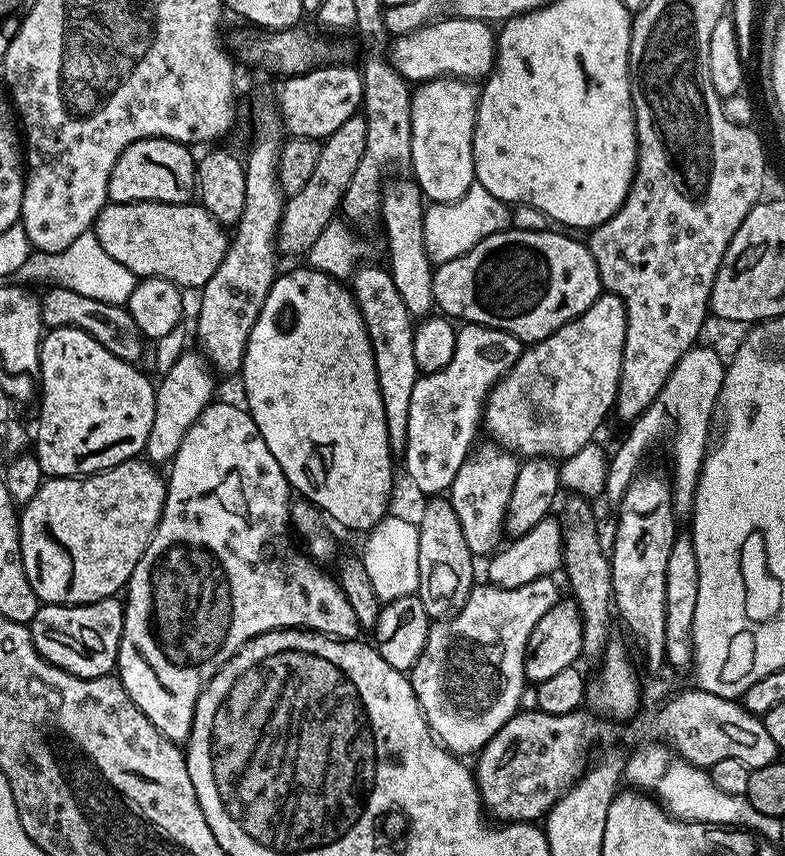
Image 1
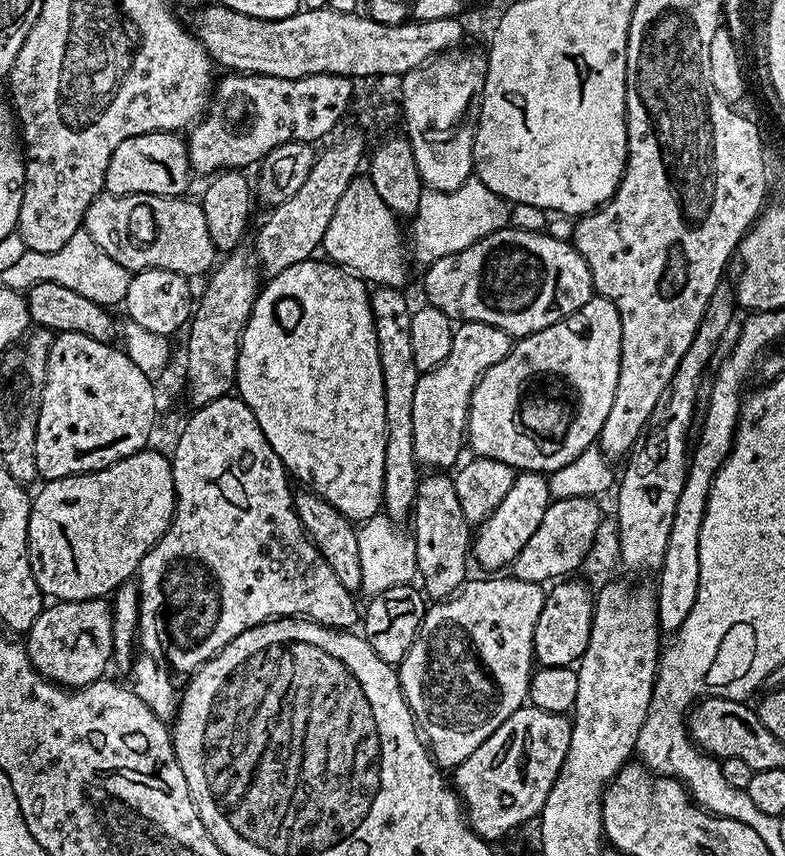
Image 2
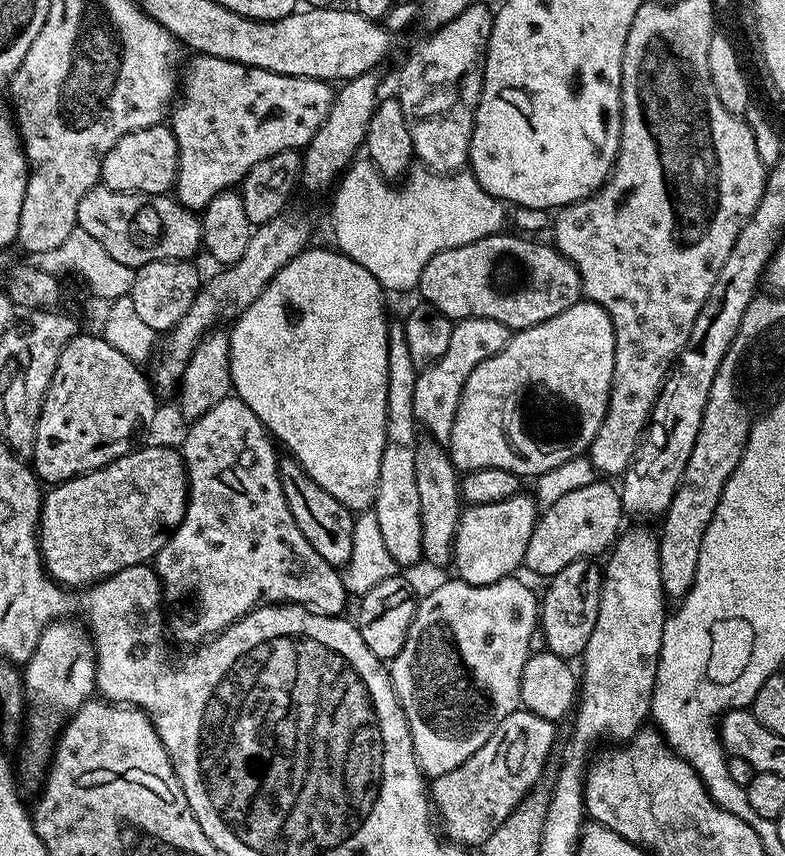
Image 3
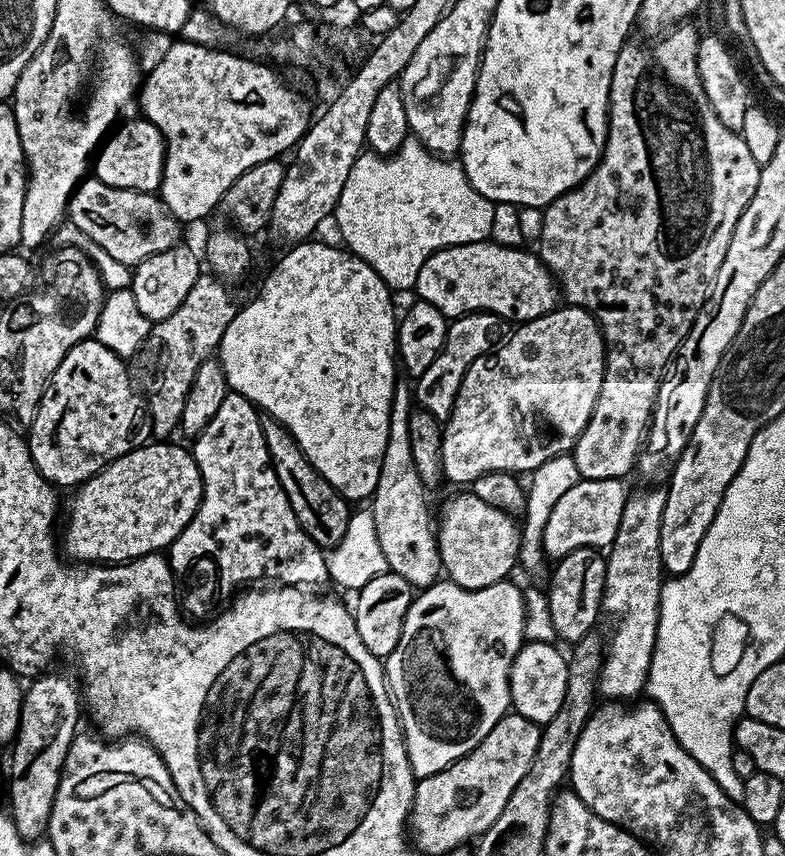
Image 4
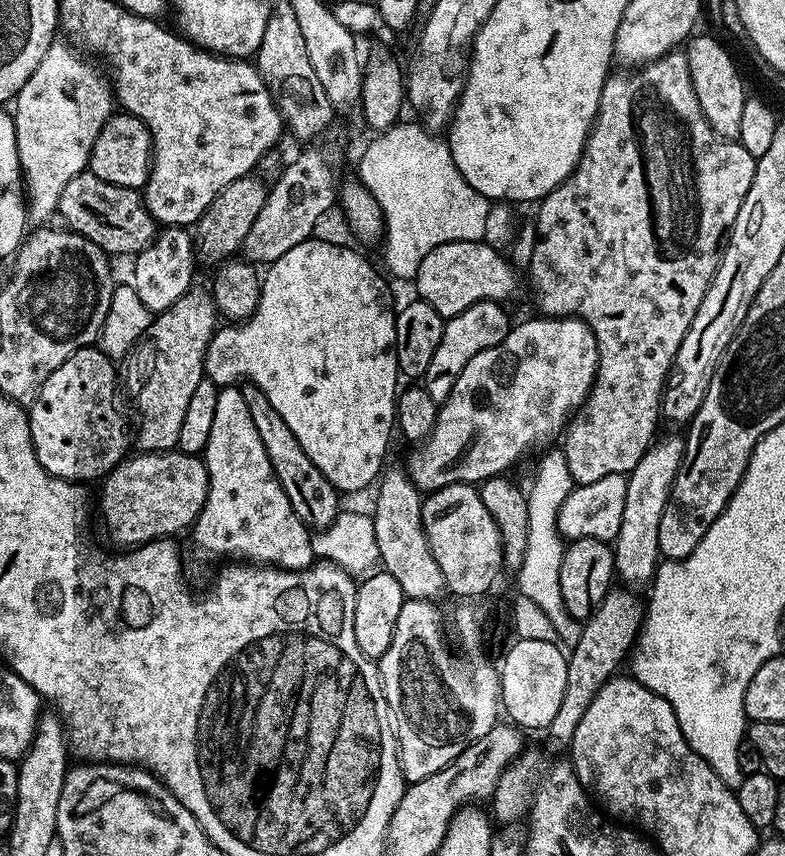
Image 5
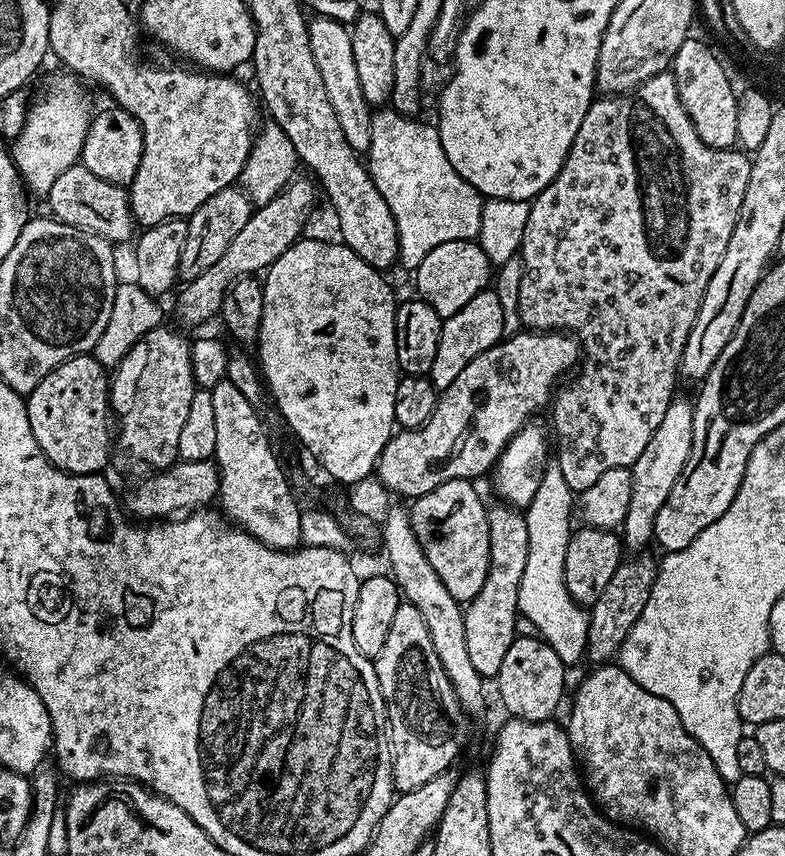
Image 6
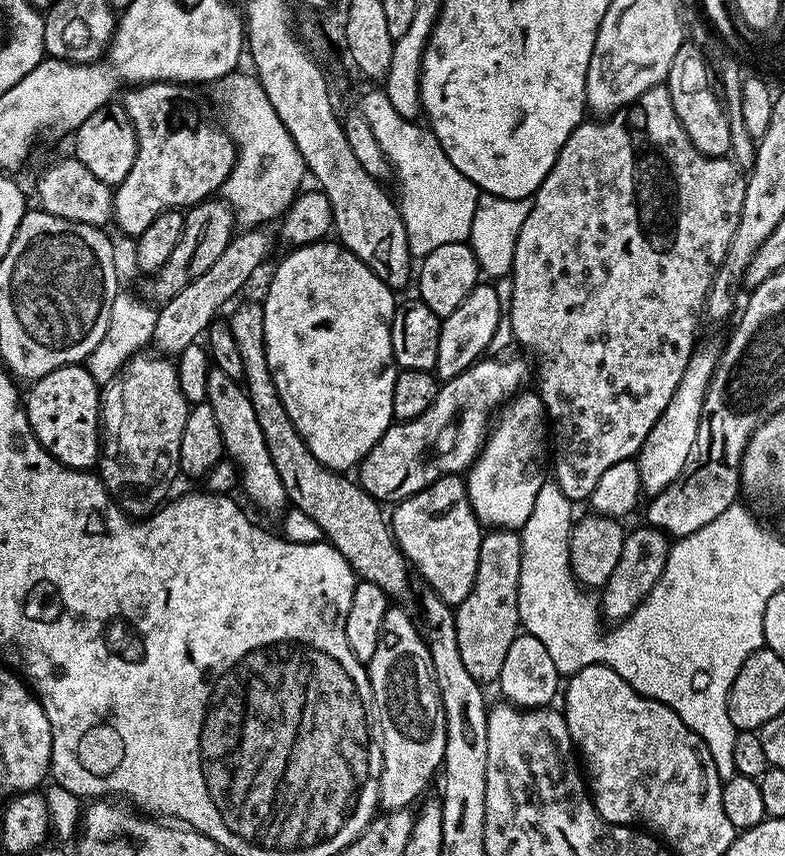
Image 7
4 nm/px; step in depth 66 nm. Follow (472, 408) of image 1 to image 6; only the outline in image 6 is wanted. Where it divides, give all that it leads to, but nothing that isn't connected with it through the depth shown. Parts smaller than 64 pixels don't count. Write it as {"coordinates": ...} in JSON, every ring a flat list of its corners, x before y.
{"coordinates":[[485,290,474,294,458,314,443,317,440,325,440,341,438,342,438,354,434,354,434,366,430,373,432,385,438,390,446,389,478,354,490,350,494,345,505,339,503,332,502,305,498,300,498,294,494,290]]}

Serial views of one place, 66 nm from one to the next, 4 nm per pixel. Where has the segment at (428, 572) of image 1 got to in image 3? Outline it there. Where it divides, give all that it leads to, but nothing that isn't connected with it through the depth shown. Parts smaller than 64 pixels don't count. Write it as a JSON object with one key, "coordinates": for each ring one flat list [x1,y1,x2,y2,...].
{"coordinates":[[424,434,417,439,414,454,414,474,418,474,418,499,422,505,422,548,424,560,432,564,452,564,452,547,462,511,461,477,452,464,447,447,441,441]]}

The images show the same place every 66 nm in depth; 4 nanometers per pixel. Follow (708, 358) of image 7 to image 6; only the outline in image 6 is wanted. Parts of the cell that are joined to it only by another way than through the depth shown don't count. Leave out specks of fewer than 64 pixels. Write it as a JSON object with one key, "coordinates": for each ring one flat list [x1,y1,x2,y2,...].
{"coordinates":[[673,398,662,422,658,422,658,430,650,434,646,450,642,450,642,454,638,454,638,458,632,463,630,508,626,510,622,525,622,544,625,549,644,550,647,549,644,548,647,544,653,543,654,518,662,508,662,502,670,498,670,490,674,490,674,482,678,482,678,474,682,474,682,466,686,466,686,458,690,458,693,407,691,399]]}

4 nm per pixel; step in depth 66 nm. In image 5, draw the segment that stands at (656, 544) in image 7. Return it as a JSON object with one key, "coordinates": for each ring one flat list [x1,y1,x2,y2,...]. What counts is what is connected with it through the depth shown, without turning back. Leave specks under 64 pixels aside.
{"coordinates":[[613,586,608,589,608,593,602,598,602,602,597,606,592,615,583,621,580,637,576,644,571,645,570,655,568,656,568,669,566,670,566,694,562,694,562,702,558,705,558,715,554,717,554,722,546,730,548,744,552,748,567,749,574,738,574,730,578,730,578,722,582,722,582,714,586,714,586,706,594,702,598,690,610,679,617,675,620,663,625,663,626,657,633,649,646,611,645,605,635,596,635,591,629,590,624,586]]}

